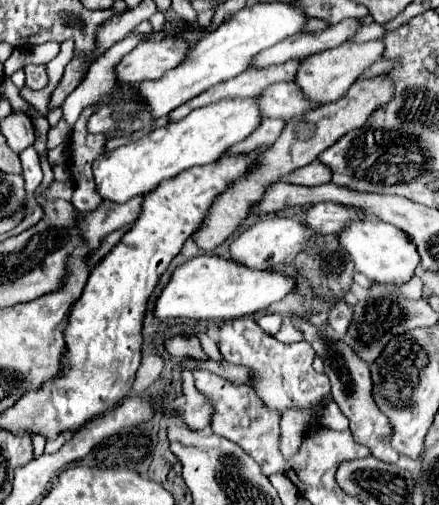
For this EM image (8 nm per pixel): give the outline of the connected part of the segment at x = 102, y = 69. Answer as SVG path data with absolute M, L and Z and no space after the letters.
M126 36L124 40L116 42L108 52L104 52L104 56L100 56L88 70L84 82L66 98L66 102L62 104L62 118L68 122L68 126L72 128L80 116L80 112L88 106L98 102L98 98L102 98L108 90L114 88L116 84L116 76L112 76L112 68L140 42L140 36Z

